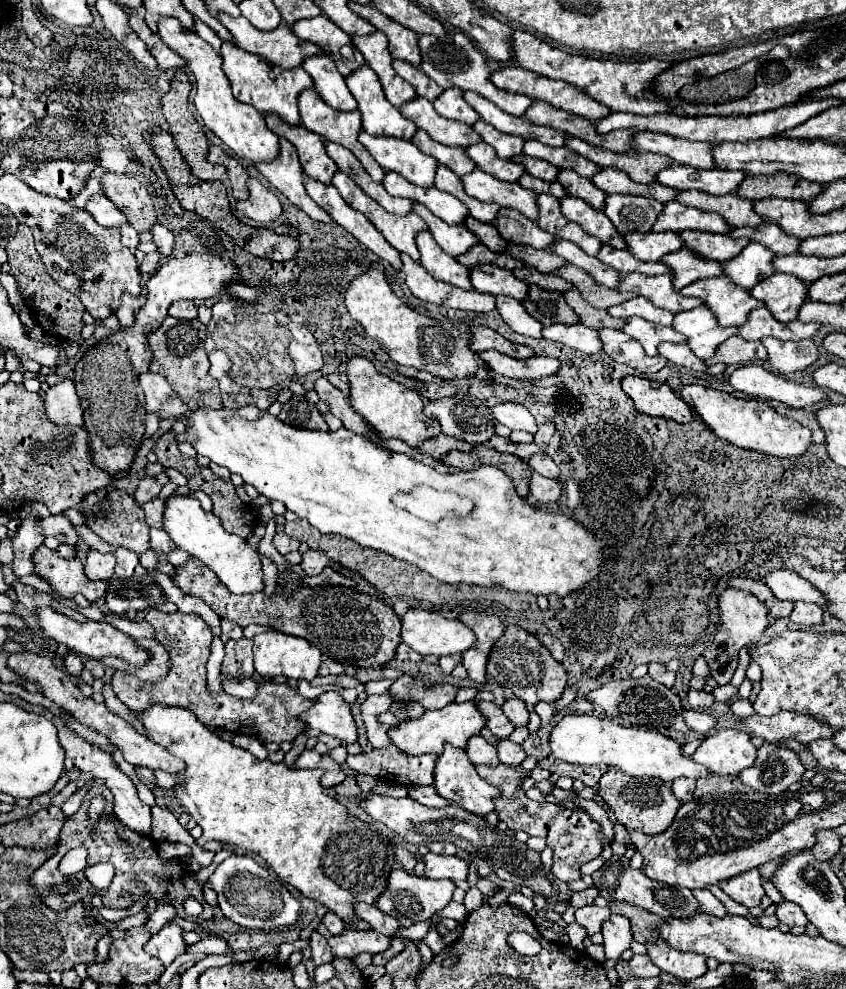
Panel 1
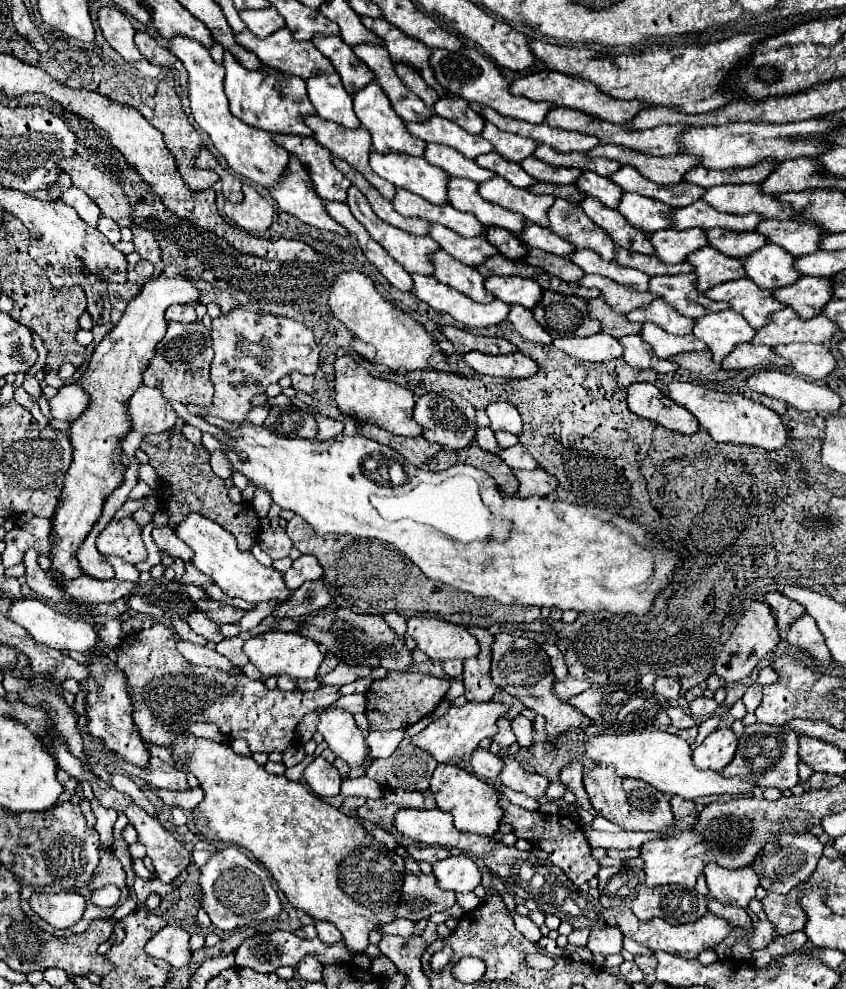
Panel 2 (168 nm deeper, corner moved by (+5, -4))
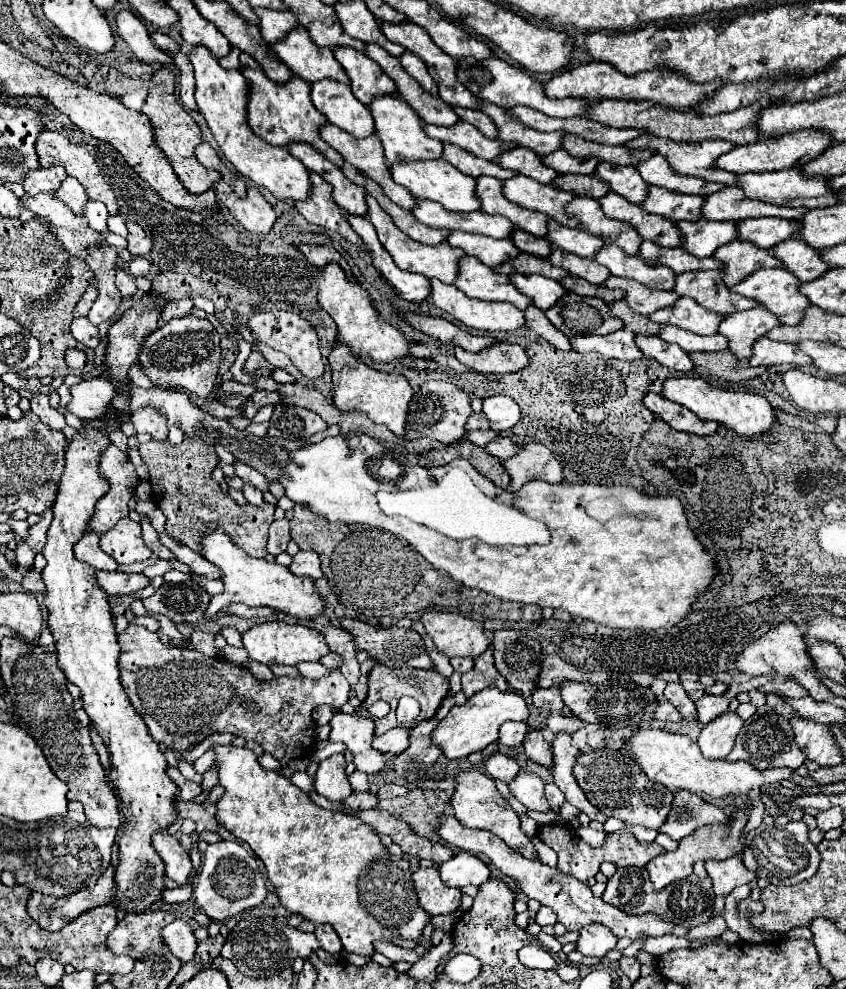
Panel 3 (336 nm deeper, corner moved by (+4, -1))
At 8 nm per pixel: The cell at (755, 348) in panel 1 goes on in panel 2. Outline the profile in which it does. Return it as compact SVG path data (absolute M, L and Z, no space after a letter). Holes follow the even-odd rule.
M738 344L726 360L722 360L724 370L744 370L744 368L764 368L774 362L774 352L768 346Z

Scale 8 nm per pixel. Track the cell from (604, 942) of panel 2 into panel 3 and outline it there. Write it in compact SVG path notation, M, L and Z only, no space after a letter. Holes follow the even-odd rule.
M585 925L579 931L579 941L577 941L577 949L583 955L589 957L599 957L603 959L611 949L615 949L617 945L617 937L603 925Z

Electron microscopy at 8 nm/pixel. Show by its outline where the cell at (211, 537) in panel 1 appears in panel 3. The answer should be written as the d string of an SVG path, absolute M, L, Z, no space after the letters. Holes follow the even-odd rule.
M205 533L203 535L203 557L217 565L223 573L225 593L211 597L211 603L205 611L205 619L217 617L217 613L229 603L245 603L249 607L271 607L283 611L295 619L311 619L323 613L325 599L315 587L311 577L295 577L289 567L269 563L265 559L253 559L225 535L225 533Z

